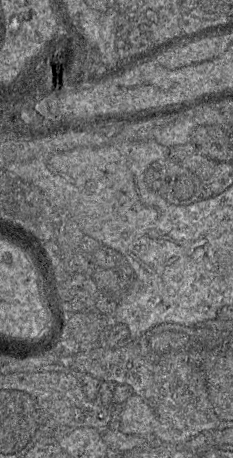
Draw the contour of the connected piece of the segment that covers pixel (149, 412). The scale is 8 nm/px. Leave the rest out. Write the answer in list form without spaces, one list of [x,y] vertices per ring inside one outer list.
[[[132,394],[123,403],[119,430],[154,440],[154,412],[140,396]]]

